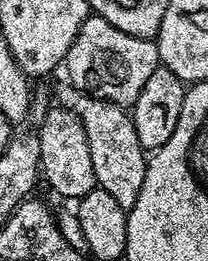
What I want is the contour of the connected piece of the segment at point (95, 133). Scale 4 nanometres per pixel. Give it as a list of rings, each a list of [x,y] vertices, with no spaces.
[[[63,84],[54,90],[54,98],[61,106],[82,120],[82,128],[86,128],[86,140],[90,144],[90,164],[94,168],[97,187],[110,196],[125,210],[130,211],[138,200],[138,192],[142,192],[142,180],[146,180],[146,168],[149,155],[138,140],[138,132],[134,132],[132,115],[125,107],[96,98],[71,84]]]

